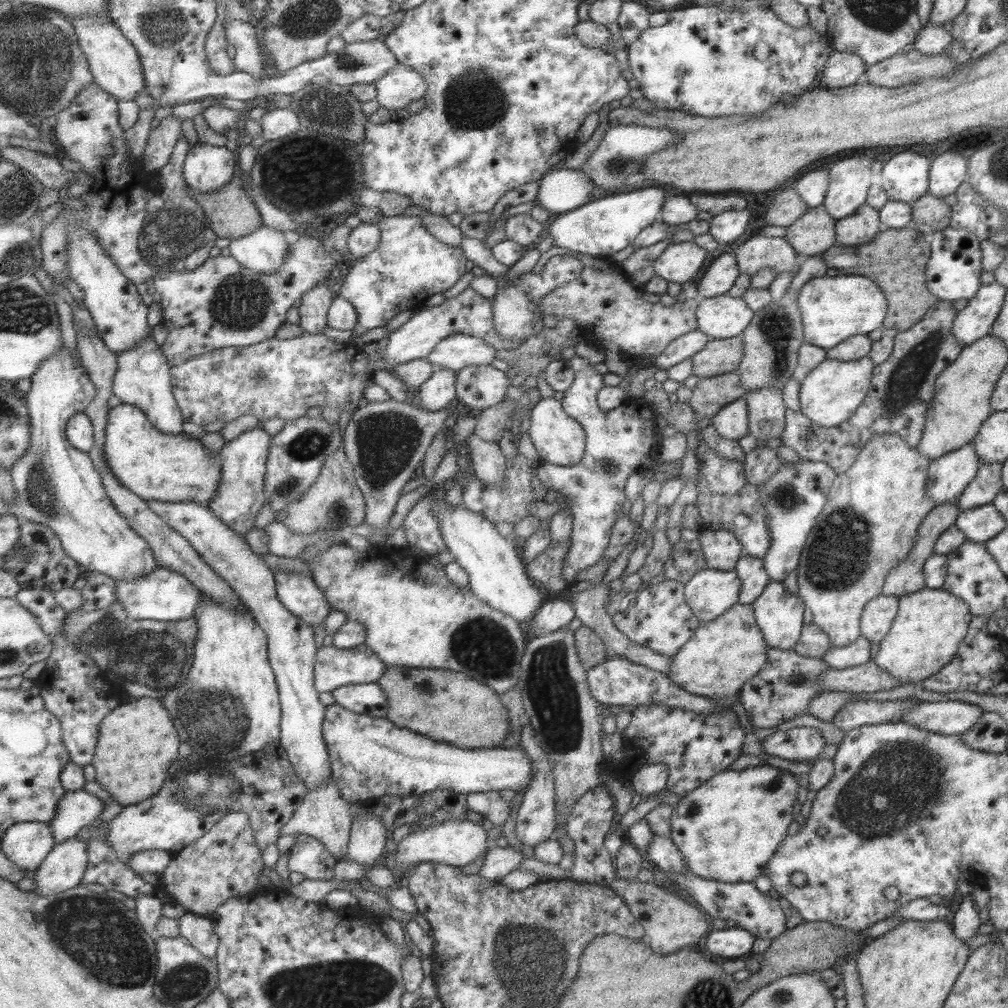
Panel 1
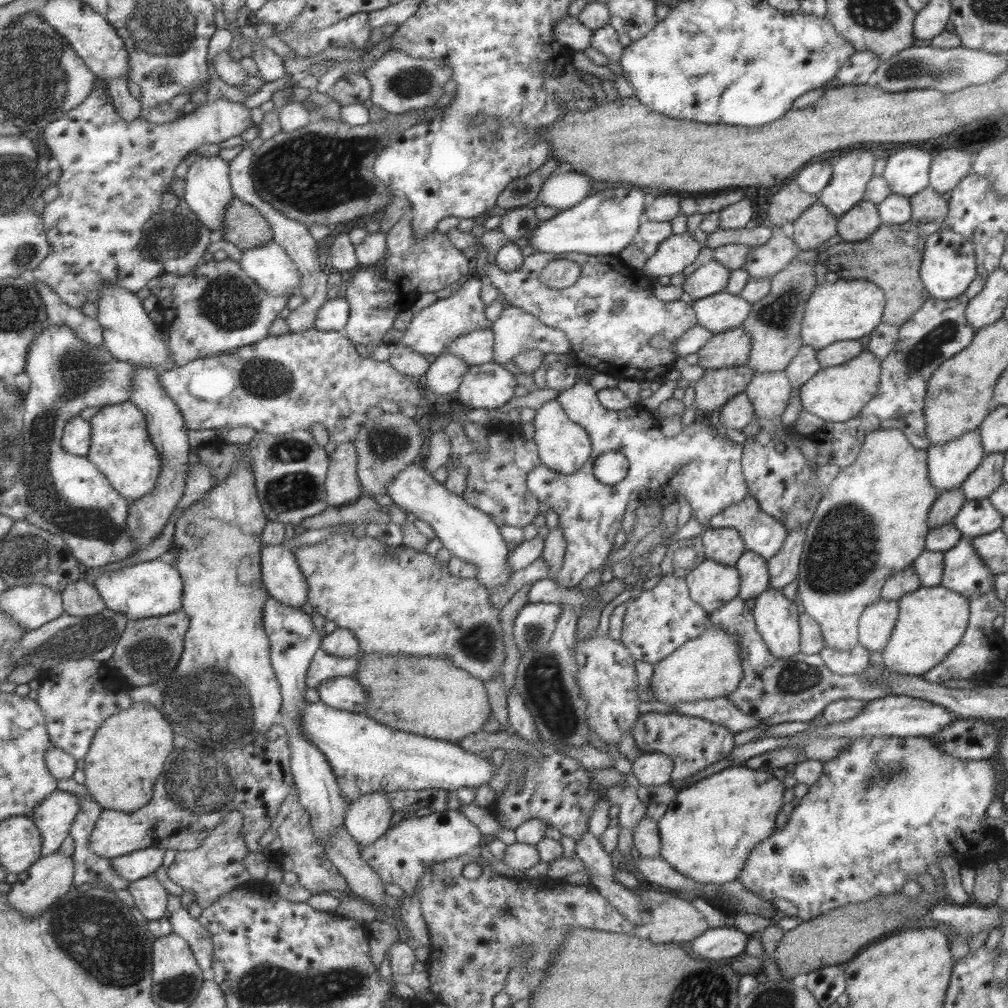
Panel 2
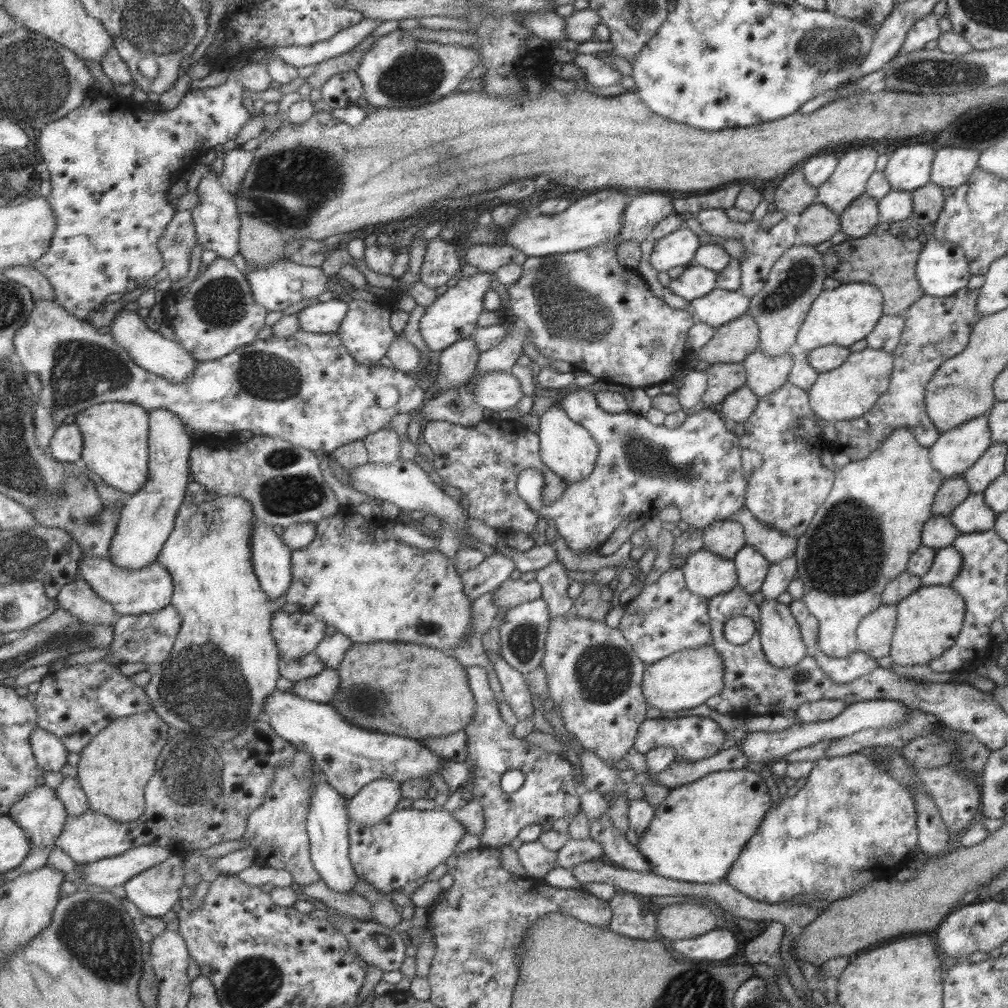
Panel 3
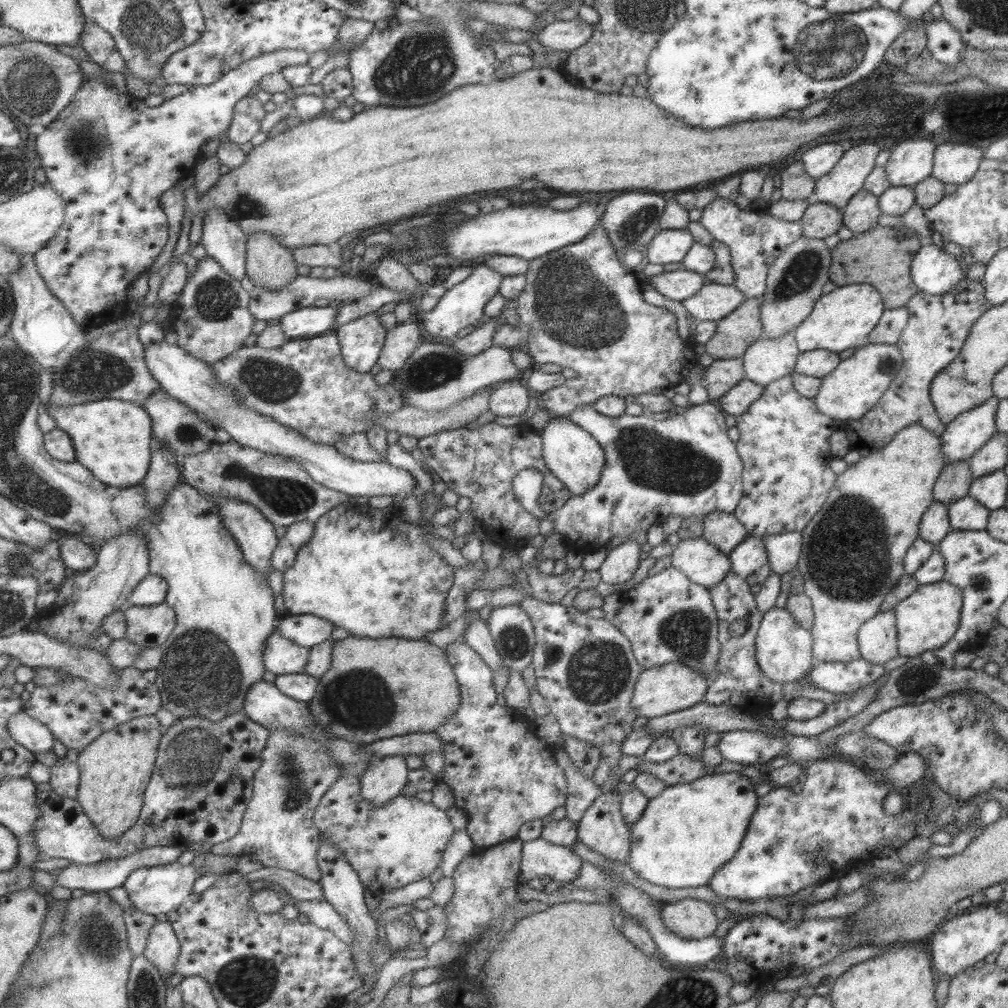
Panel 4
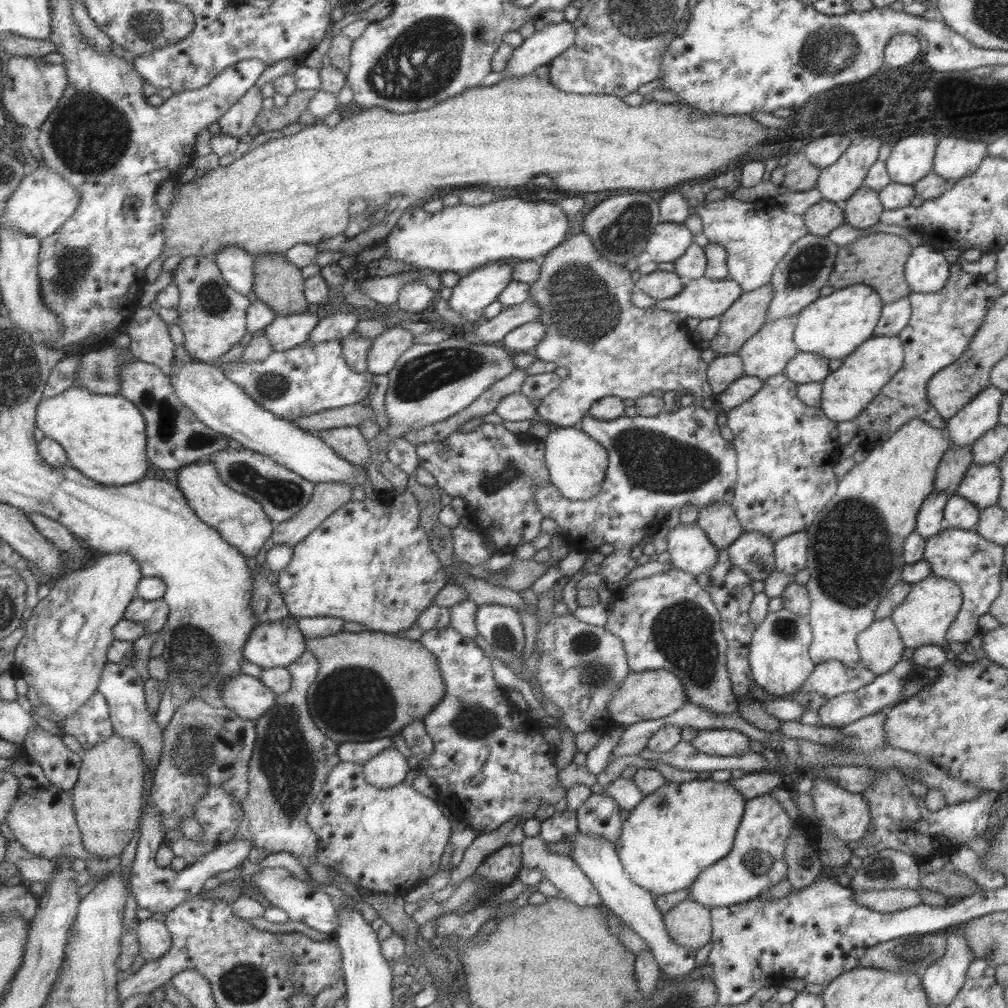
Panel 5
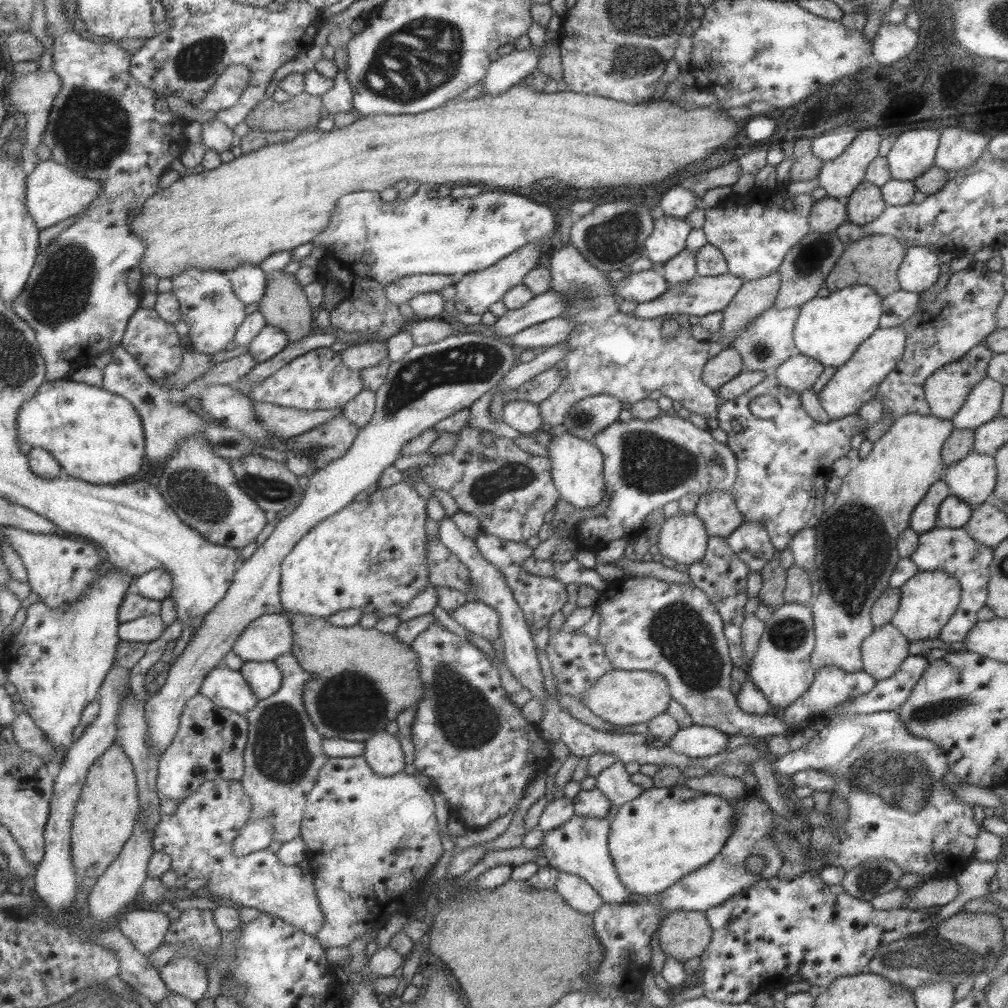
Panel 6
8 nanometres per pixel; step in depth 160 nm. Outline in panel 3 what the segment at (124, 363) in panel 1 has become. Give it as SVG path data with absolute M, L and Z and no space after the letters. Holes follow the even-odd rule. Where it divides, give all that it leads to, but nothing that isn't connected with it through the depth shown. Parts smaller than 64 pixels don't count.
M163 408L150 411L150 478L144 489L130 495L123 506L120 525L113 537L112 553L109 554L109 559L117 566L139 570L157 561L185 498L185 484L189 482L189 448L191 438L185 434L177 415Z

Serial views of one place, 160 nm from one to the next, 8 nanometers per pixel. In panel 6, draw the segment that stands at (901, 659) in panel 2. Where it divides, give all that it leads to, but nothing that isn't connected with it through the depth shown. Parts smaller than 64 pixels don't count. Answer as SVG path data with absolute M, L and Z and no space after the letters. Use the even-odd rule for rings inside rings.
M924 570L909 577L900 587L900 599L897 611L890 624L909 642L914 640L933 640L938 638L939 631L947 620L956 612L960 601L959 581L942 570Z

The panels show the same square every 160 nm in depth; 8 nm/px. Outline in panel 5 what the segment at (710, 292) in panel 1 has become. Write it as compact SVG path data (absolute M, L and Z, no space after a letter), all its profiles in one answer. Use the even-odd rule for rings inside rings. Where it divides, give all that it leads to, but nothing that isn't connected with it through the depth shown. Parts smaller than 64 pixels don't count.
M655 269L648 274L641 275L634 282L634 288L636 291L641 290L655 301L659 301L677 296L683 290L684 282L684 279L675 272Z

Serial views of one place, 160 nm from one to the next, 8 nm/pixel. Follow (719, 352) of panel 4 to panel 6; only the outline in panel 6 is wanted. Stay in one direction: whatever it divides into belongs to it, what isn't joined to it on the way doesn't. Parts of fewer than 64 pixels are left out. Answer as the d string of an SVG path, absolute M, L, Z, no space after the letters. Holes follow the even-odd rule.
M777 271L752 281L742 281L740 290L722 310L719 344L723 349L730 346L744 326L765 309L773 306L779 291L780 276Z

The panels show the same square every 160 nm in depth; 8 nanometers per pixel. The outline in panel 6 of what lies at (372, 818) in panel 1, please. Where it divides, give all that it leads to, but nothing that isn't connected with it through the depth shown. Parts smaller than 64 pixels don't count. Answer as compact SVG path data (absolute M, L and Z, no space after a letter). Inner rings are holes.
M386 731L376 732L364 741L362 758L379 776L392 777L405 766L397 736Z

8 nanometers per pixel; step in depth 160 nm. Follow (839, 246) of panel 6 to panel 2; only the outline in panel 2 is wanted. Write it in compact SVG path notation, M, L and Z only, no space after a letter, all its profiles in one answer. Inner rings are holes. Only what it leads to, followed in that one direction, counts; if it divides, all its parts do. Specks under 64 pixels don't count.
M792 261L778 273L770 276L769 294L751 305L742 326L751 337L751 348L746 362L754 372L768 373L784 371L790 358L802 345L800 324L807 299L815 290L816 281L812 261Z

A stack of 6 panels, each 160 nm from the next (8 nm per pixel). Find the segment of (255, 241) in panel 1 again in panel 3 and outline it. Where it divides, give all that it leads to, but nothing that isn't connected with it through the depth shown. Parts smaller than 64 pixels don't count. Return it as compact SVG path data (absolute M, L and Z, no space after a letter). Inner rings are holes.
M285 258L262 266L261 270L247 269L245 278L251 288L253 302L262 306L267 312L279 312L301 300L321 296L327 291L327 282L330 279L322 273L320 267L303 266Z

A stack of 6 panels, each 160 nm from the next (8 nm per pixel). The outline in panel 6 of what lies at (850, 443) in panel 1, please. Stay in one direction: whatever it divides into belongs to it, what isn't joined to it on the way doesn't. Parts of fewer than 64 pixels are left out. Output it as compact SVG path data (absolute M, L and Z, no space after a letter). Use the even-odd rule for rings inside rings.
M971 261L967 268L950 274L943 290L929 303L927 309L918 311L902 322L903 332L906 334L904 353L897 361L895 368L877 385L874 398L882 404L882 416L889 417L890 424L900 416L909 413L929 415L930 408L924 397L923 383L935 370L950 362L961 358L971 347L980 344L982 340L996 328L994 312L1006 294L1001 285L1004 276L1000 272L993 272L985 267L981 261Z

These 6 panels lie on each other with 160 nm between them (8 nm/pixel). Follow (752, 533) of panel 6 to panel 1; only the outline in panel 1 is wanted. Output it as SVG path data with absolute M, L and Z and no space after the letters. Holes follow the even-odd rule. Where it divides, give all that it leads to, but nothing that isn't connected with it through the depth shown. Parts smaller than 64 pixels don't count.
M744 555L734 568L740 580L740 591L737 603L750 605L770 581L761 558Z

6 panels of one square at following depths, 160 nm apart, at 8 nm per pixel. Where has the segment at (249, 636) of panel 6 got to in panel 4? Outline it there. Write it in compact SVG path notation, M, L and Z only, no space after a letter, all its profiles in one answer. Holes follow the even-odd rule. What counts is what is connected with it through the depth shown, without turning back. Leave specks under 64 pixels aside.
M275 629L262 648L262 663L274 675L303 673L308 649L292 643Z

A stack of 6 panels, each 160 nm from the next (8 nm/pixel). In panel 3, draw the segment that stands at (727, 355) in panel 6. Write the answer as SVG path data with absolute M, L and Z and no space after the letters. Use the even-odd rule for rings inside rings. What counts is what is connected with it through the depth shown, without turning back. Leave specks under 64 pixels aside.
M715 363L706 370L706 389L701 395L706 405L719 404L728 394L746 384L742 363Z

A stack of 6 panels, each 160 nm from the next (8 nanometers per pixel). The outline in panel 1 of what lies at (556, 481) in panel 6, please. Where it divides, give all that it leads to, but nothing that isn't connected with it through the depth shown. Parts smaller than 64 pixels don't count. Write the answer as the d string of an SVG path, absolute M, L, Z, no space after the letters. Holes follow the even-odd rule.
M540 397L531 407L528 434L539 455L540 462L554 464L556 467L569 467L577 464L584 455L585 435L582 426L565 414L560 400L554 397Z

